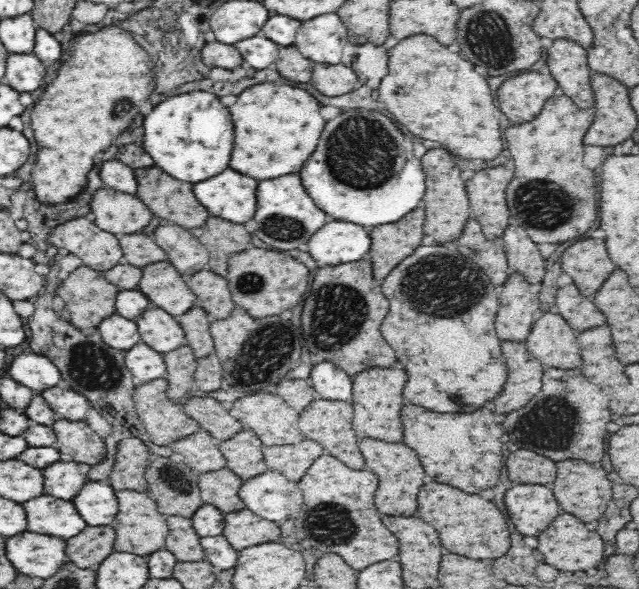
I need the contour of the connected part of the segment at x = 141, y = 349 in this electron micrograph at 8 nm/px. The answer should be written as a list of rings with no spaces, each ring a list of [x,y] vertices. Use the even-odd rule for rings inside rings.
[[[146,342],[137,343],[127,350],[125,364],[140,383],[164,378],[167,370],[162,354],[152,349]]]

